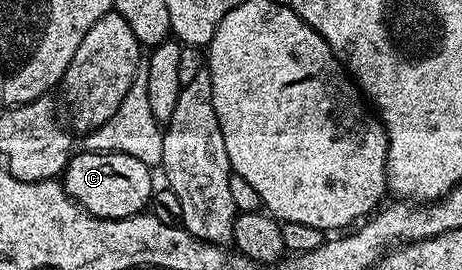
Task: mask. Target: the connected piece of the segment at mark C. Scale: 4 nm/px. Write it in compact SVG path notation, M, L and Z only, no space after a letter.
M81 149L70 159L63 172L69 196L97 219L126 219L140 215L150 206L155 184L154 172L138 157L121 152L97 152Z

